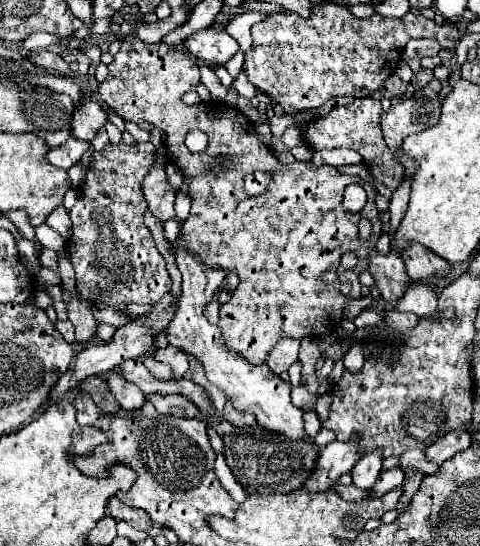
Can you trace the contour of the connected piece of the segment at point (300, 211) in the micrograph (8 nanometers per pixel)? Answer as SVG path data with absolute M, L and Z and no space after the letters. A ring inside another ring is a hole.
M130 34L124 38L120 52L114 56L114 62L108 64L108 78L100 82L98 94L102 102L114 110L124 120L136 122L146 120L154 128L160 128L164 132L164 142L168 150L168 160L180 168L184 176L190 178L190 198L192 208L190 216L182 222L180 234L176 238L176 244L182 244L182 248L190 254L194 254L202 264L208 268L218 268L226 272L234 272L240 278L238 288L232 292L230 300L220 306L220 320L218 328L222 330L224 342L230 350L238 350L250 364L260 366L266 364L266 356L270 350L278 344L278 340L290 336L296 340L304 338L318 338L328 332L332 332L342 322L344 306L352 300L362 298L360 294L360 274L368 270L368 254L374 250L380 234L382 234L382 220L374 206L376 190L372 184L356 178L356 176L344 176L332 166L316 166L312 162L294 162L294 164L280 164L270 149L260 142L256 126L234 108L226 108L224 102L200 102L194 106L186 106L180 98L184 92L190 92L196 88L196 78L200 78L200 68L196 60L188 58L190 52L186 48L176 48L168 44L144 44L138 40L136 34ZM190 130L200 130L208 134L208 146L204 152L190 152L184 144L186 134ZM212 160L226 160L226 164L220 164L216 170L210 168ZM248 172L272 172L274 180L268 186L266 194L260 196L248 196L244 192L244 176ZM348 184L360 184L366 194L368 202L358 214L350 214L342 208L342 194L344 186ZM368 218L374 226L370 240L362 242L358 238L358 220ZM346 252L356 252L360 256L360 264L354 270L344 270L340 266L340 256ZM326 270L336 270L338 280L332 284L326 284L322 280L322 274ZM342 282L352 284L350 296L342 296L338 286Z

